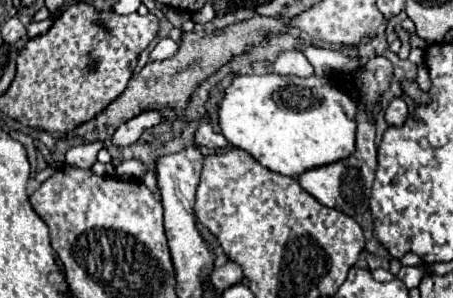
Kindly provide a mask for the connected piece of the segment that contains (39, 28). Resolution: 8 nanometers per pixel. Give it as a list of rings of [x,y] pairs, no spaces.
[[[49,17],[49,19],[43,19],[43,21],[31,21],[31,23],[27,25],[27,35],[29,35],[29,37],[43,35],[43,33],[49,31],[51,25],[53,25],[53,19],[51,19],[51,17]]]

